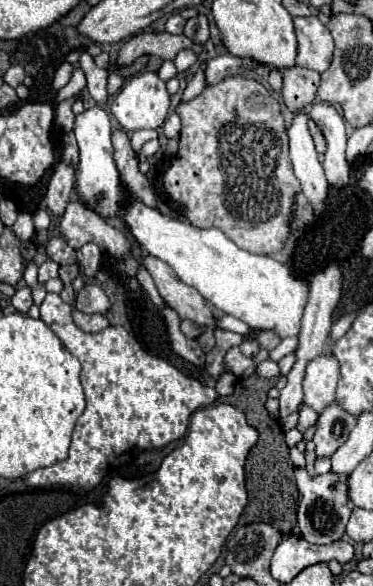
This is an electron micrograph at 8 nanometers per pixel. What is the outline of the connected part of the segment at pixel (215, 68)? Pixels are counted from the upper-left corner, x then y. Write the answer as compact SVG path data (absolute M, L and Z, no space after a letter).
M230 54L210 58L210 60L206 62L206 68L204 68L206 84L208 84L208 86L218 84L218 82L224 80L226 76L236 74L240 68L256 68L256 66L258 66L258 64L256 64L254 60L240 60L240 58L230 56Z

